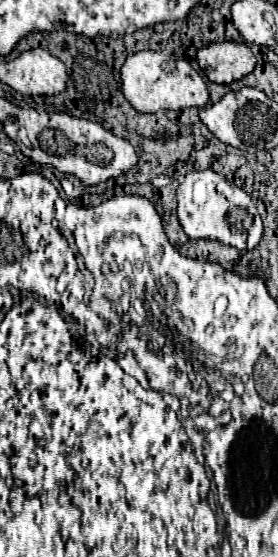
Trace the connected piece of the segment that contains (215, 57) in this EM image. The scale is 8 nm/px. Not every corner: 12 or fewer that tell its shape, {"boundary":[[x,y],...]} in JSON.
{"boundary":[[240,42],[210,44],[196,60],[216,84],[240,80],[256,66]]}

